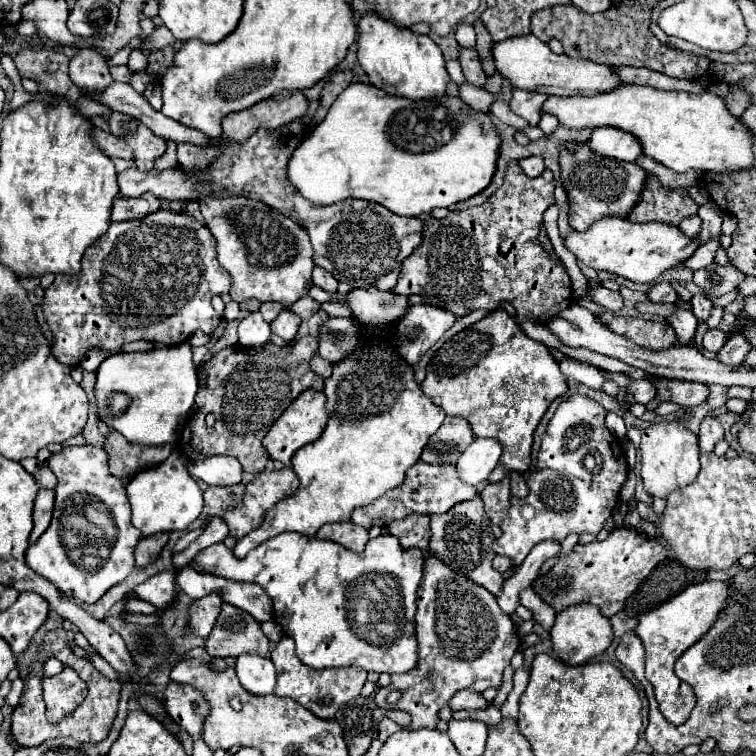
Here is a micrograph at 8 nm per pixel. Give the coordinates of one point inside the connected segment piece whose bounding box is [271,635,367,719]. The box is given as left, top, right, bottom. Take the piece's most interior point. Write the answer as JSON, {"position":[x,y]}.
{"position":[322,692]}

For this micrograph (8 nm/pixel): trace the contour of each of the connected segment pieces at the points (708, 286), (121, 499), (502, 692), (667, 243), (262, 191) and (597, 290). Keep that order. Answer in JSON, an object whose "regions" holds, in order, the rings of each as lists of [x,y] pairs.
{"regions":[[[[711,263],[709,267],[695,271],[695,283],[703,287],[703,291],[709,293],[709,297],[719,297],[729,291],[735,291],[743,279],[745,275],[731,265],[721,267]]],[[[63,447],[59,453],[53,453],[47,461],[51,471],[57,475],[55,487],[55,511],[49,529],[27,549],[27,565],[57,585],[57,589],[75,601],[95,603],[105,591],[121,583],[135,567],[135,545],[141,539],[139,529],[131,525],[131,507],[127,501],[125,485],[119,477],[109,473],[107,453],[101,447]]],[[[508,666],[503,673],[503,682],[497,693],[497,696],[492,701],[494,705],[501,708],[502,704],[506,701],[509,693],[513,689],[513,674],[514,669],[511,666]]],[[[605,217],[595,221],[583,233],[571,233],[565,239],[565,247],[585,265],[597,271],[609,271],[621,275],[635,283],[651,283],[661,273],[685,265],[685,261],[695,253],[699,237],[687,237],[677,225],[665,225],[661,221],[649,223],[631,223],[621,217]]],[[[333,71],[329,81],[323,87],[323,95],[319,101],[319,107],[309,123],[303,123],[301,119],[295,119],[291,125],[279,127],[277,131],[269,129],[257,129],[247,141],[231,141],[223,139],[221,155],[213,159],[205,169],[199,173],[187,175],[185,169],[175,167],[167,171],[151,169],[147,173],[141,173],[139,169],[125,169],[119,173],[119,195],[121,197],[139,197],[145,191],[151,191],[159,199],[167,201],[189,201],[201,197],[201,191],[197,185],[209,185],[207,195],[223,195],[223,197],[247,197],[255,201],[263,201],[265,205],[277,209],[279,213],[291,217],[295,223],[303,225],[307,233],[311,235],[313,243],[313,261],[315,265],[329,271],[337,281],[349,283],[351,287],[365,287],[375,285],[381,291],[393,289],[397,285],[397,277],[401,271],[401,263],[405,257],[409,257],[415,247],[421,245],[421,231],[423,221],[417,217],[401,217],[391,213],[389,209],[363,201],[363,199],[345,199],[335,205],[311,205],[305,197],[299,197],[299,191],[287,183],[287,161],[291,159],[291,153],[301,145],[301,141],[309,135],[309,131],[321,123],[321,119],[327,115],[331,103],[337,99],[337,95],[353,83],[353,73],[347,71]]],[[[589,285],[585,297],[589,297],[593,303],[597,303],[609,311],[619,311],[623,307],[623,297],[619,293],[605,289],[603,285]]]]}

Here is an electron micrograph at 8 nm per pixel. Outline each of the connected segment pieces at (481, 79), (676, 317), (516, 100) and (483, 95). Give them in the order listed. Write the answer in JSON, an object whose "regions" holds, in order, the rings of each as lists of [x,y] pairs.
{"regions":[[[[459,47],[459,63],[461,63],[461,69],[463,69],[465,81],[469,81],[471,85],[481,87],[487,81],[487,75],[485,75],[485,71],[481,67],[481,59],[479,59],[475,49]]],[[[675,305],[673,315],[669,317],[669,325],[675,329],[679,345],[685,345],[687,341],[693,339],[693,333],[697,327],[697,317],[691,313],[691,309],[681,309],[679,305]]],[[[513,89],[511,109],[513,109],[513,113],[521,115],[531,127],[537,127],[541,121],[541,103],[545,99],[547,99],[547,95],[541,95],[541,93]]],[[[465,83],[463,85],[463,101],[477,111],[485,111],[495,101],[495,95],[489,94],[487,91],[481,91],[481,89],[475,89],[475,87]]]]}

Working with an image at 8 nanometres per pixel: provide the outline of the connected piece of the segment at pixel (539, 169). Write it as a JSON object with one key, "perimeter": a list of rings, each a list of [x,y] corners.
{"perimeter":[[[527,157],[527,159],[521,159],[519,165],[521,165],[521,169],[525,171],[527,177],[539,177],[539,175],[543,173],[543,169],[545,169],[541,157]]]}

